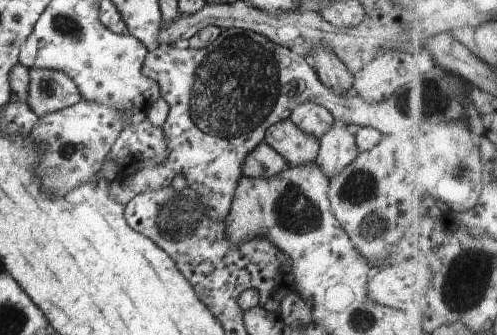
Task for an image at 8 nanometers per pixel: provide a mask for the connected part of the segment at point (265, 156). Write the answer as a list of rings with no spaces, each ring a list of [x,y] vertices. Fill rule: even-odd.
[[[259,143],[243,163],[243,176],[245,177],[275,177],[287,169],[287,160],[269,144]]]

